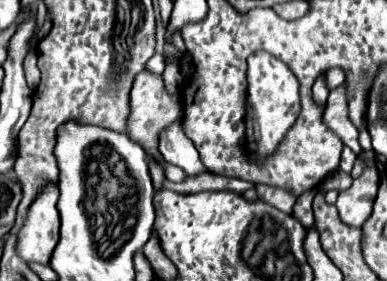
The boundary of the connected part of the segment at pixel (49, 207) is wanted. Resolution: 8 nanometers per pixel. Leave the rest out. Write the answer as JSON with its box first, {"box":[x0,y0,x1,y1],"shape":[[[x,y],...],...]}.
{"box":[17,182,61,264],"shape":[[[47,182],[29,206],[27,218],[17,232],[17,254],[25,262],[49,264],[61,230],[57,200],[57,184]]]}

